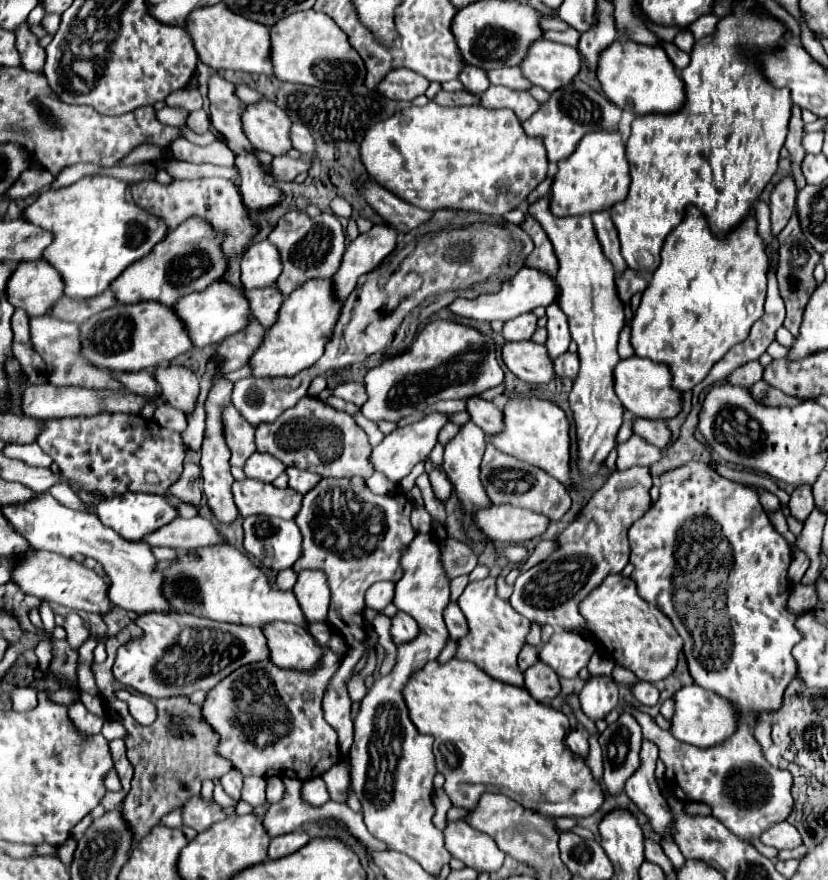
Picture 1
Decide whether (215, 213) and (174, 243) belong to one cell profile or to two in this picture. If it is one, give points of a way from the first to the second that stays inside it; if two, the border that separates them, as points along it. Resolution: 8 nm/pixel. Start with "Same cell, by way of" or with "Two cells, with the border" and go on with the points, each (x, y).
Two cells, with the border (170, 231), (173, 231), (179, 224), (193, 216), (206, 218), (207, 222), (210, 222), (216, 231), (224, 233), (223, 250), (230, 261)

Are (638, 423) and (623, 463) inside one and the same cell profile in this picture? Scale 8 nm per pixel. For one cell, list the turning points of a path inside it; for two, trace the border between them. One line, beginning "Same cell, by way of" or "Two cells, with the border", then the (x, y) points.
Two cells, with the border (633, 435), (637, 435), (638, 437), (643, 438), (644, 441), (647, 441), (649, 442), (649, 444), (657, 446), (657, 448), (660, 448), (663, 452)

